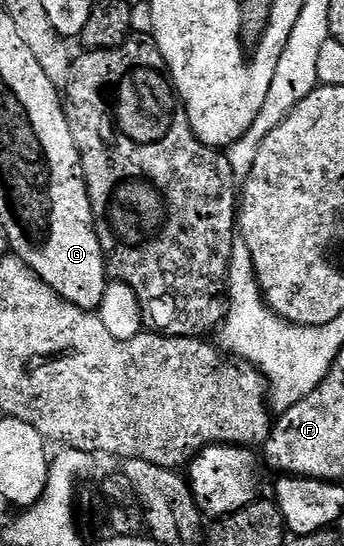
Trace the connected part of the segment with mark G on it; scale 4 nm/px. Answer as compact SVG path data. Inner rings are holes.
M79 150L75 153L75 165L71 165L71 169L71 177L55 177L55 189L59 189L59 193L55 193L55 233L51 233L51 241L47 241L47 245L31 245L31 240L27 240L27 258L23 262L30 268L35 265L32 271L39 269L37 276L67 302L94 312L101 306L109 286L109 273ZM51 261L55 261L55 265L51 265ZM43 269L47 271L43 273Z

